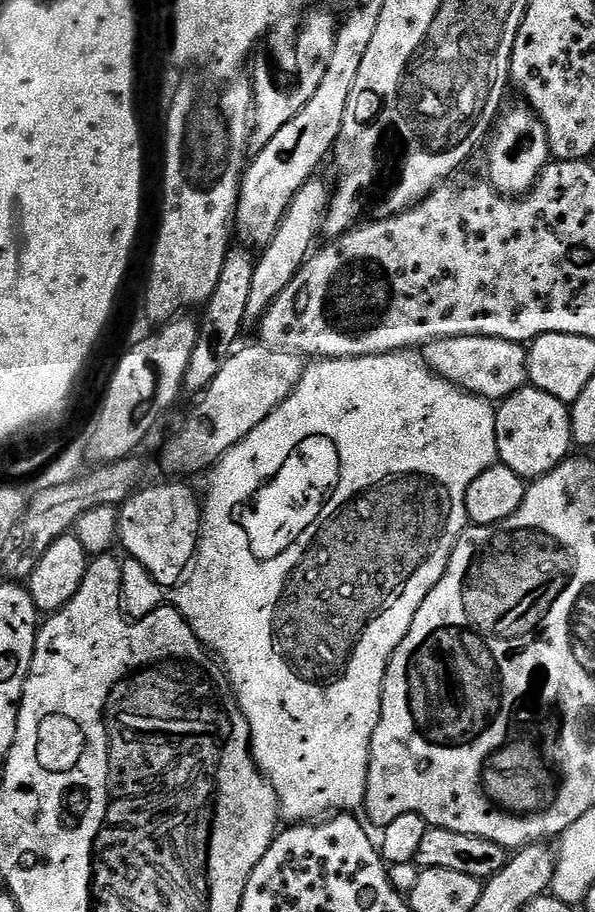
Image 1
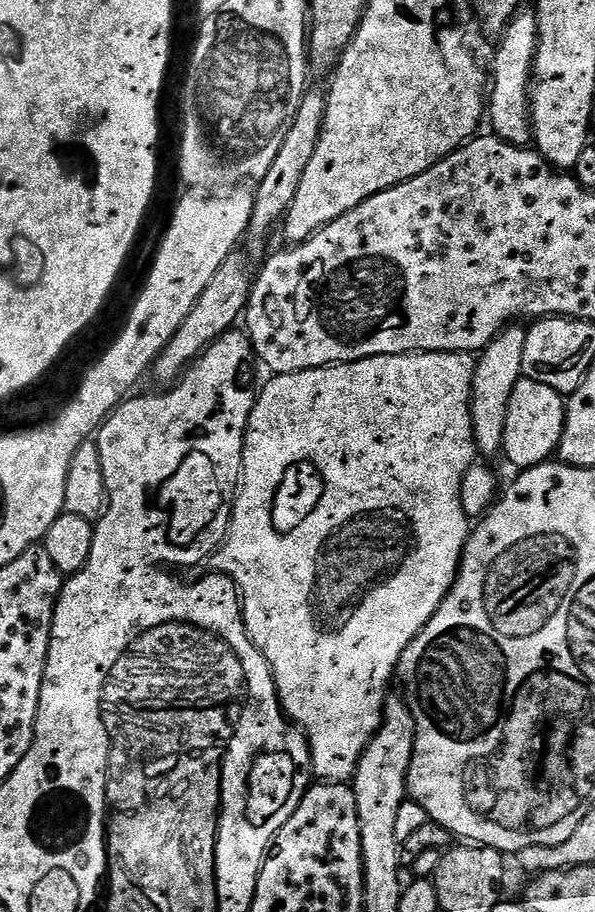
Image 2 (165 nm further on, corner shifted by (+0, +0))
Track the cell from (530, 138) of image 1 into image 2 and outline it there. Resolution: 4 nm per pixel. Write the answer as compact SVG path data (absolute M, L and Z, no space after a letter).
M521 6L504 27L496 48L496 57L490 64L490 95L486 100L486 120L492 123L491 131L508 144L527 145L532 140L532 63L540 41L540 28L531 7Z

